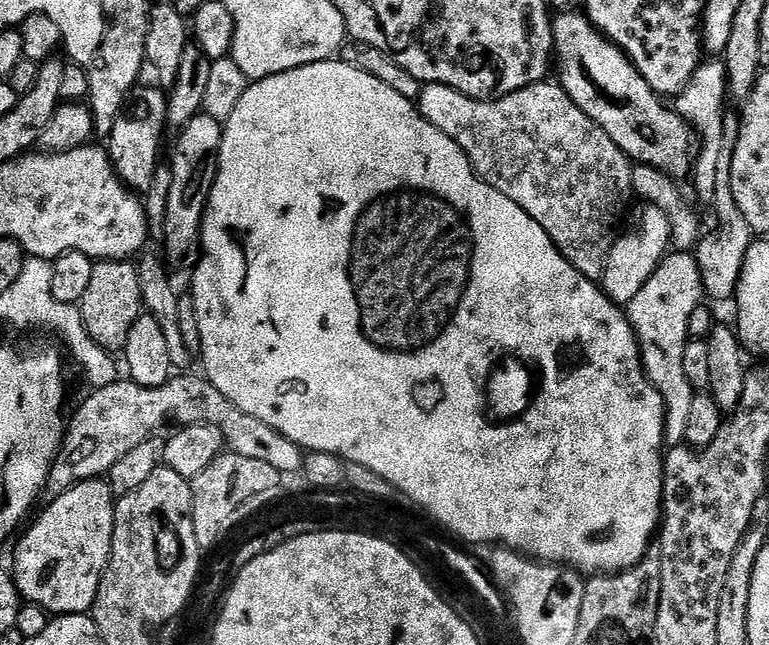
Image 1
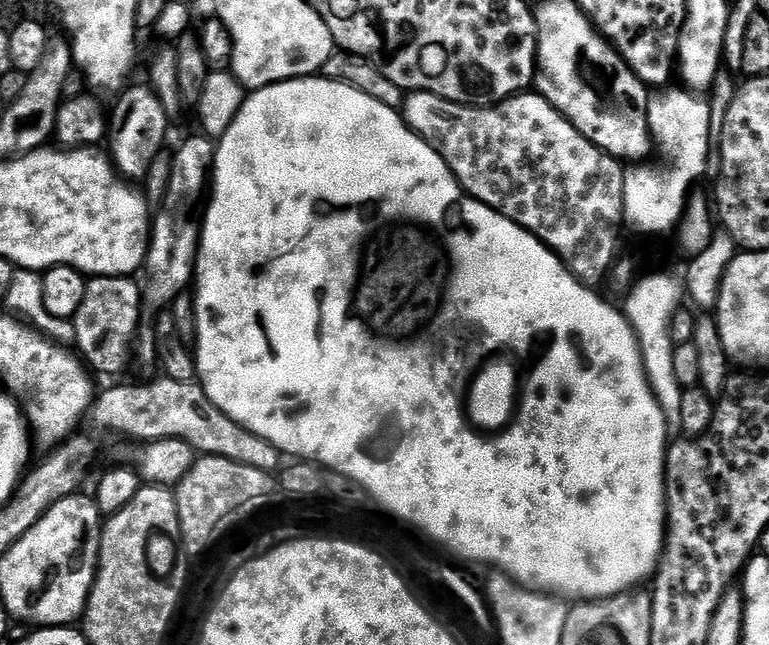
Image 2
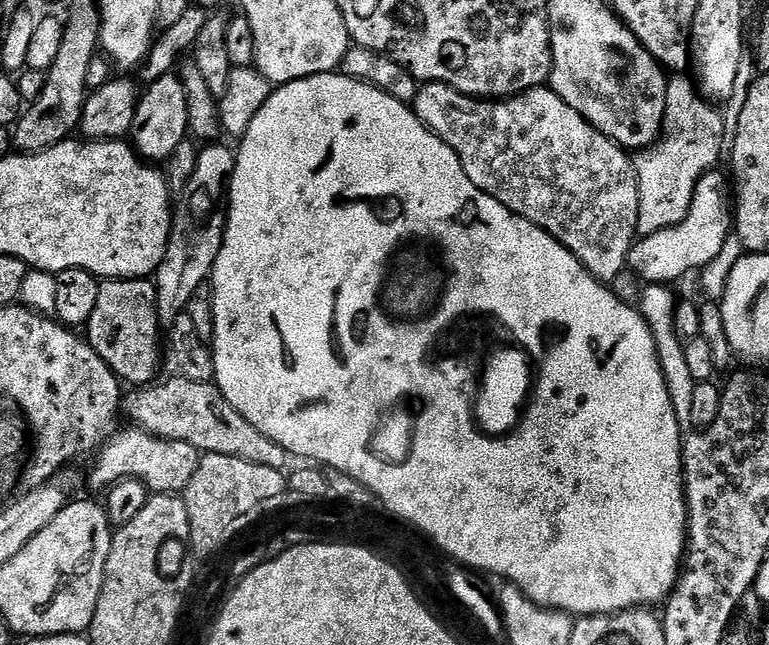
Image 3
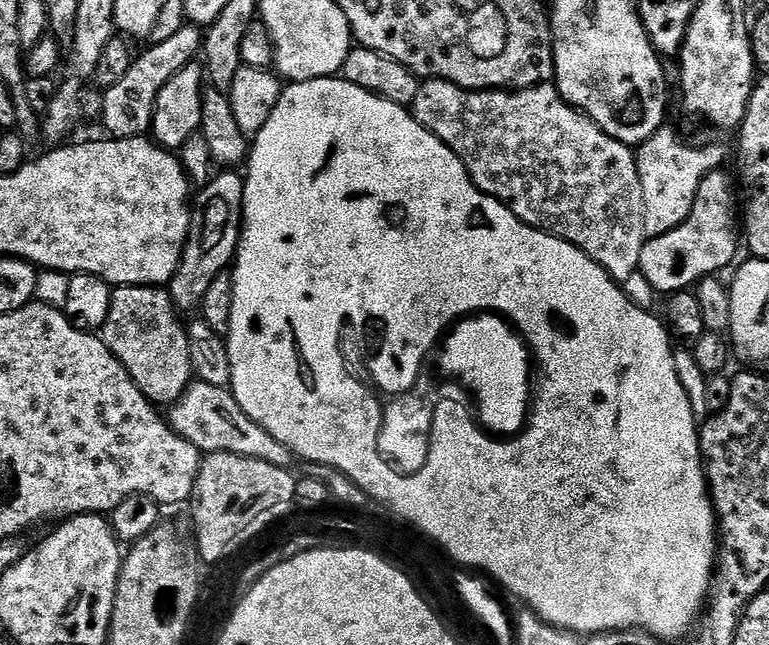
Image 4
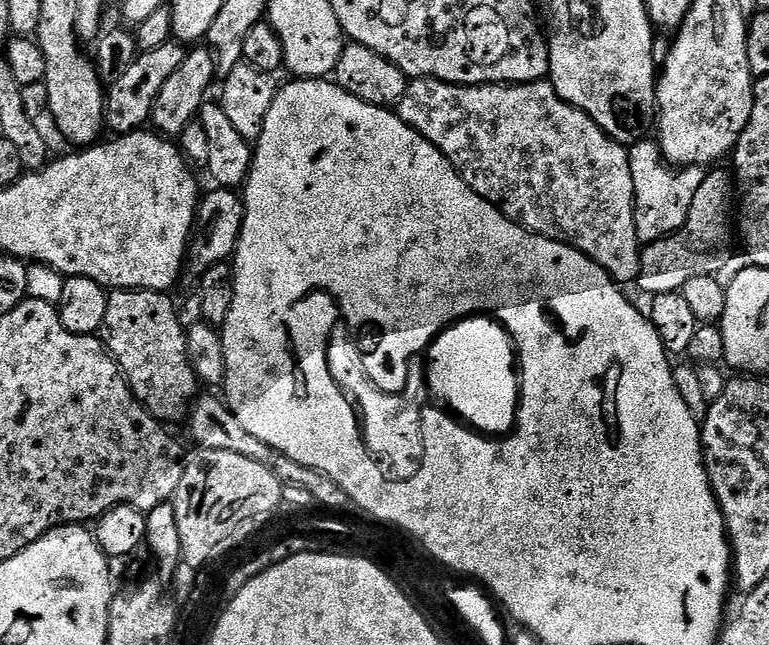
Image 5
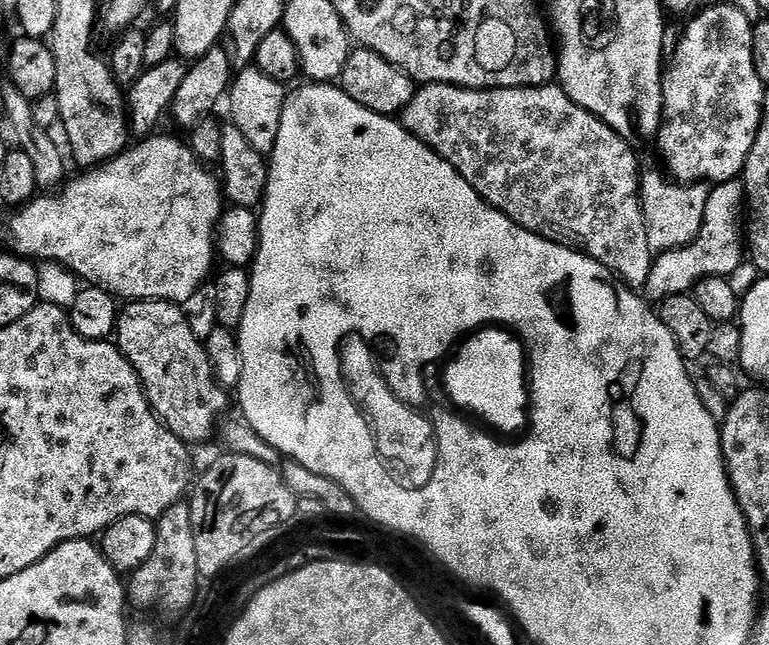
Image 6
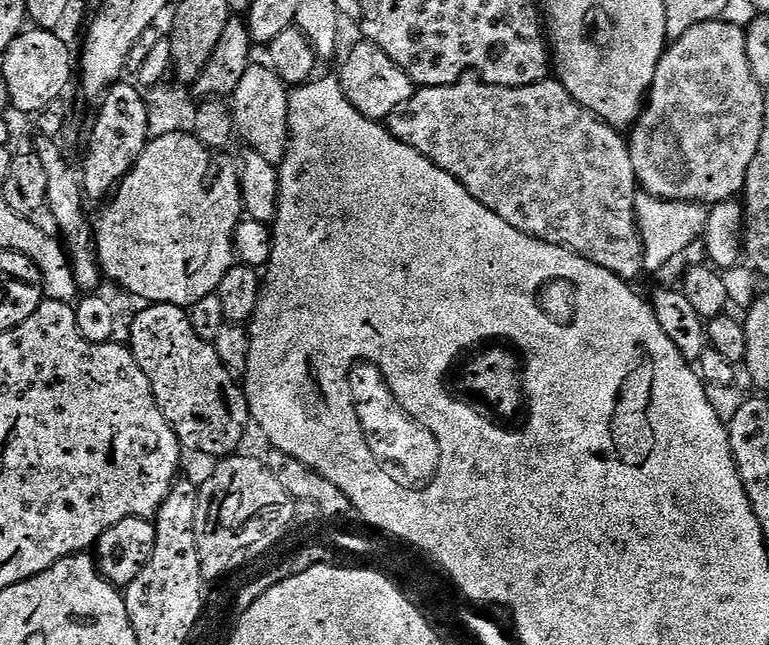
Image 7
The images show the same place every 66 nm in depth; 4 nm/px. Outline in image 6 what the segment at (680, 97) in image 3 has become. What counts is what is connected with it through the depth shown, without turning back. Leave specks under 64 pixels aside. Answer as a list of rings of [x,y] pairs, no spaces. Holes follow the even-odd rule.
[[[646,172],[641,177],[640,205],[647,232],[647,244],[654,254],[681,248],[697,237],[709,191],[709,185],[705,183],[681,185],[666,178],[664,180],[656,172]]]

